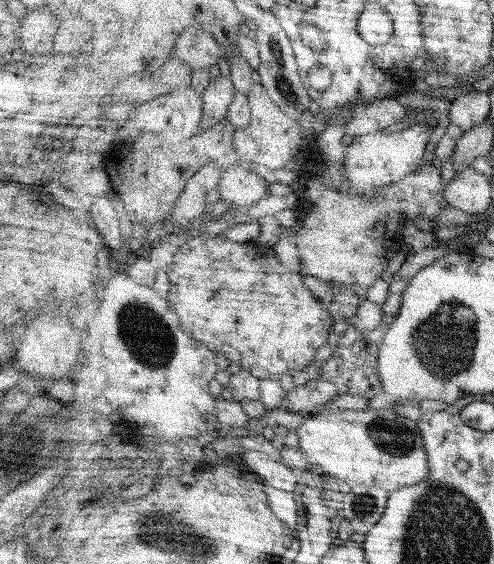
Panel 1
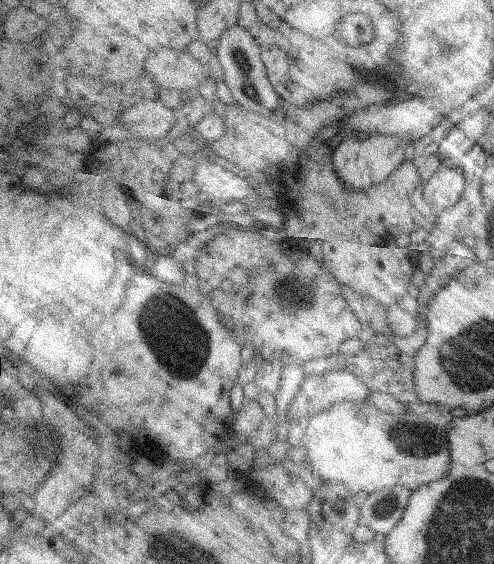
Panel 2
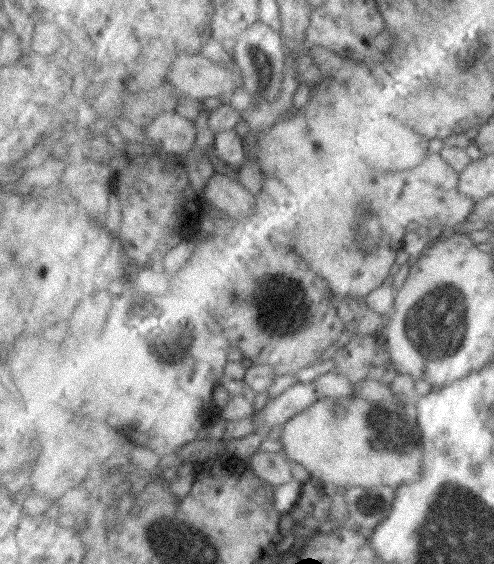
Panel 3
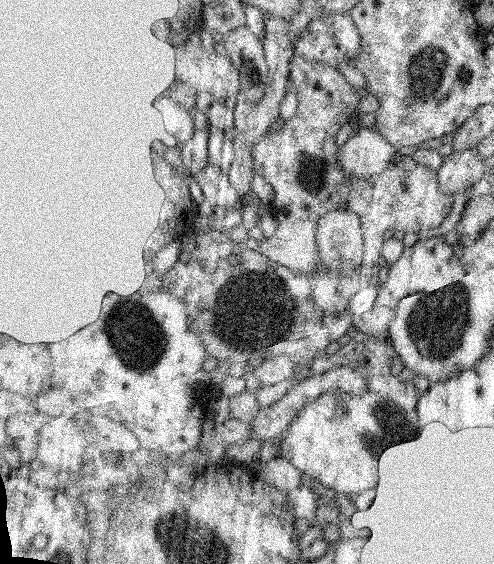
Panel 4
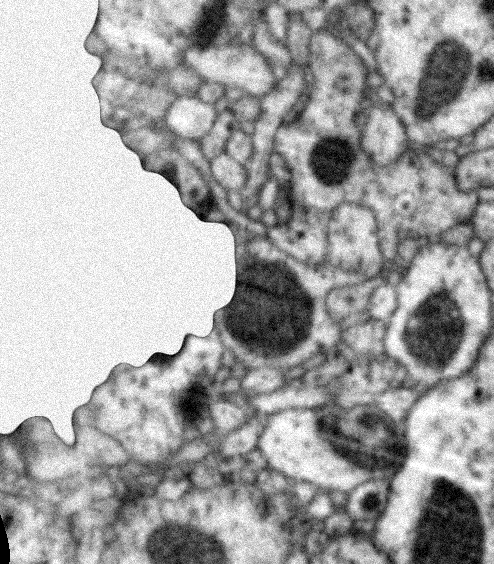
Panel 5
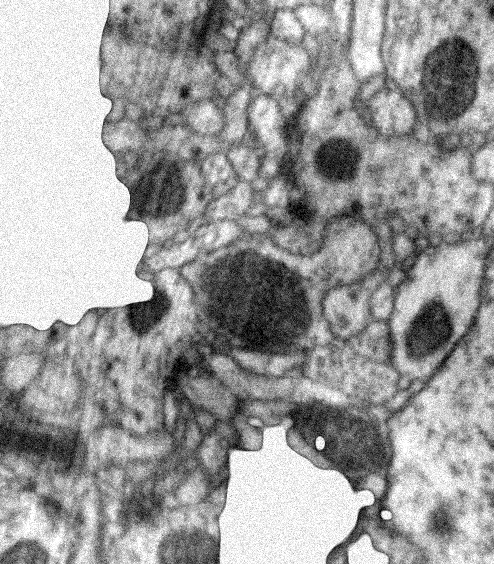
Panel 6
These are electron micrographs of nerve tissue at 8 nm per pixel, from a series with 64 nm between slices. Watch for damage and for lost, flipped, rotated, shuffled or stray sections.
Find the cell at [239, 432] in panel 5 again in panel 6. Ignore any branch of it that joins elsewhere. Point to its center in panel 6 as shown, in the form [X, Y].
[213, 453]

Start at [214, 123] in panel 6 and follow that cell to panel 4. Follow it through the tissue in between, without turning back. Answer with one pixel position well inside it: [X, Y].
[172, 122]

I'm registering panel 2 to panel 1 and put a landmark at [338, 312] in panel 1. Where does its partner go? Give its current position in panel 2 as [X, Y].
[366, 313]

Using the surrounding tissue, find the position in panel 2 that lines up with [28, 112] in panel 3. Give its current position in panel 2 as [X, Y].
[2, 103]

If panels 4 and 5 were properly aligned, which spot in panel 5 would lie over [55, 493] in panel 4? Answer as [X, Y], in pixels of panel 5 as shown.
[40, 513]

